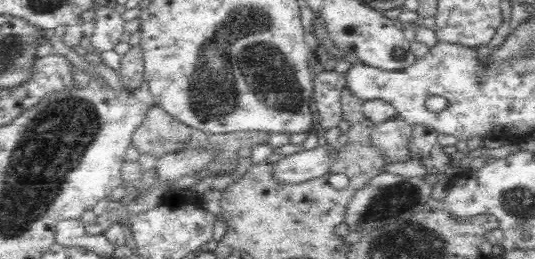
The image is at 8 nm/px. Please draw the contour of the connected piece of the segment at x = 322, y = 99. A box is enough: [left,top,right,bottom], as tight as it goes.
[312,70,345,147]

